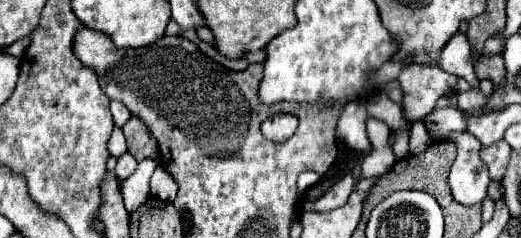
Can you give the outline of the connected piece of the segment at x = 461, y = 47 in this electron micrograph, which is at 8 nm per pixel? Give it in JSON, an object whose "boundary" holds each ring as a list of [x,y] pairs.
{"boundary":[[[458,32],[452,36],[452,40],[444,46],[444,50],[438,58],[438,66],[448,74],[464,78],[466,82],[472,84],[473,89],[479,89],[480,81],[472,70],[470,44],[468,44],[468,38],[464,34]]]}

